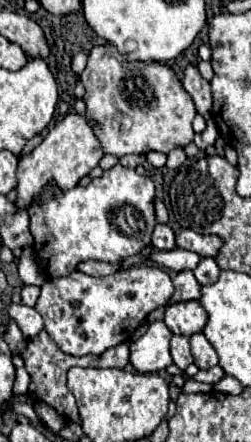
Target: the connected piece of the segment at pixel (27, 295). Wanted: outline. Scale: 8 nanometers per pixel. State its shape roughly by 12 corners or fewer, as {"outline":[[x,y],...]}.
{"outline":[[23,287],[21,299],[33,307],[39,297],[39,287]]}

